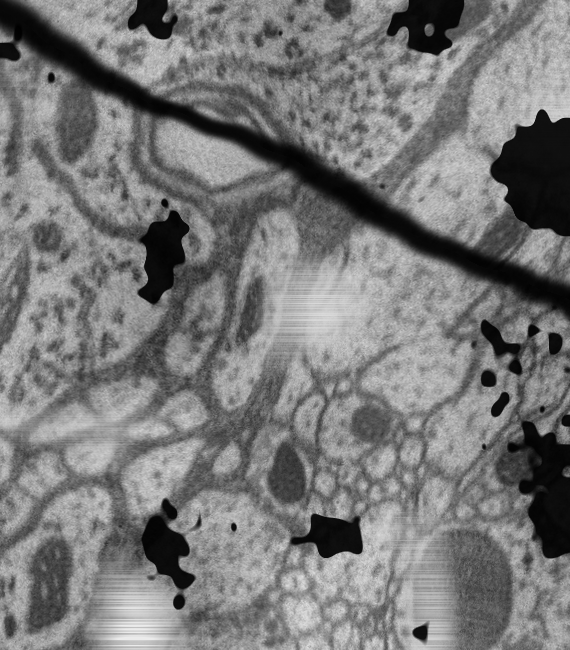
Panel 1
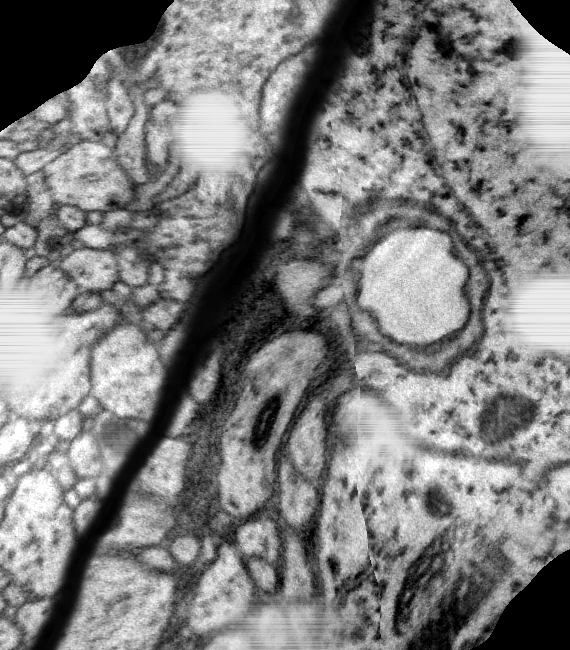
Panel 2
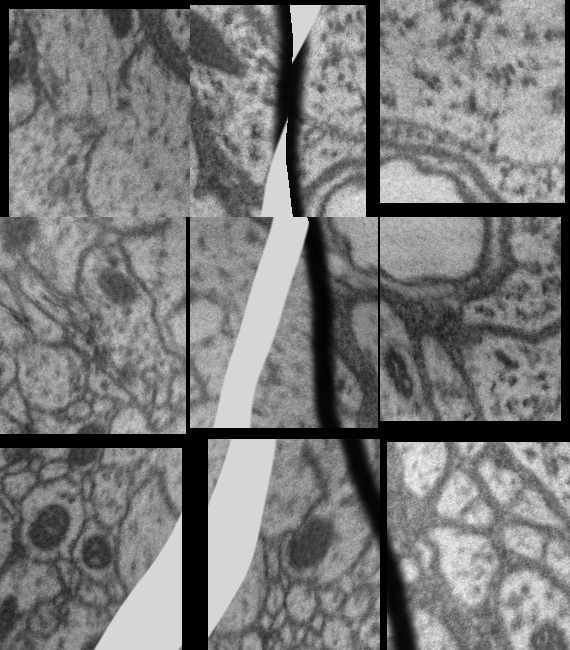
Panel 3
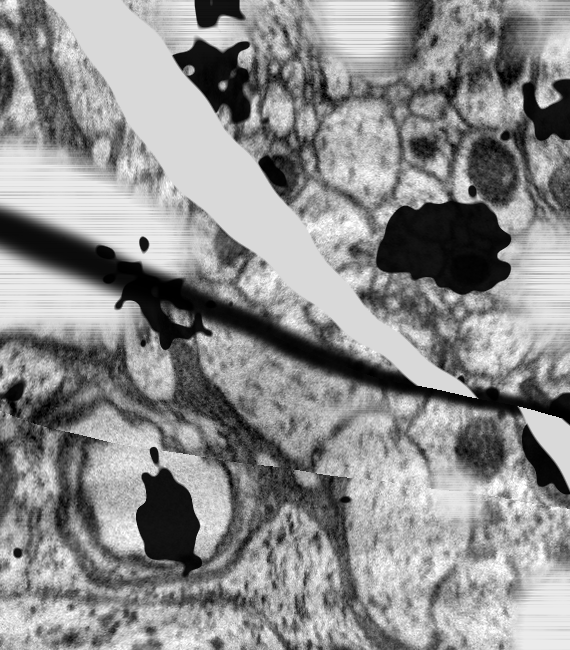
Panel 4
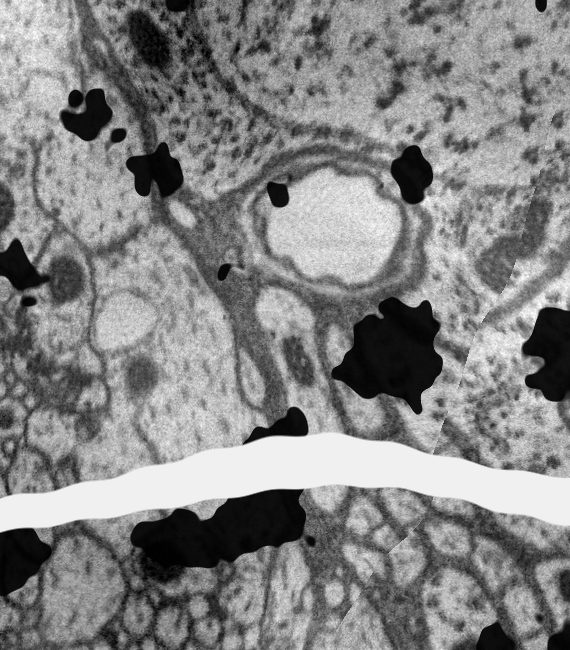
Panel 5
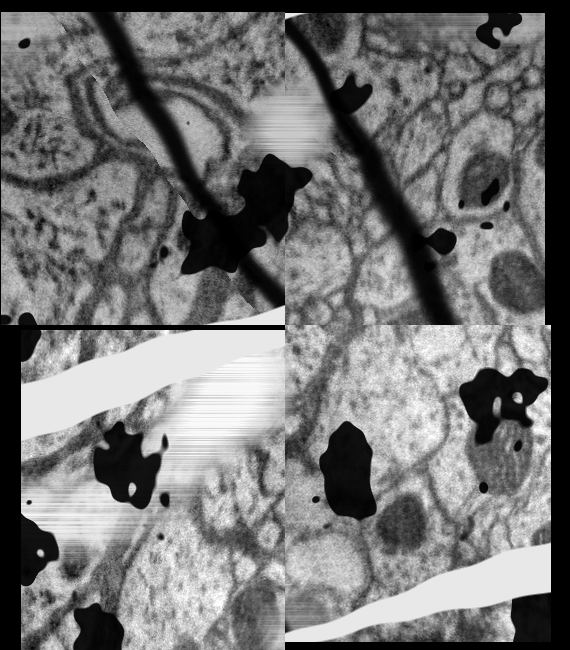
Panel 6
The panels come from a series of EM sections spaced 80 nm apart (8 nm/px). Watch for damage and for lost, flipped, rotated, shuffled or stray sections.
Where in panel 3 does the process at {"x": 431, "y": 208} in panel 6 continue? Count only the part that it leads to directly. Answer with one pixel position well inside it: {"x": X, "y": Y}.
{"x": 95, "y": 551}

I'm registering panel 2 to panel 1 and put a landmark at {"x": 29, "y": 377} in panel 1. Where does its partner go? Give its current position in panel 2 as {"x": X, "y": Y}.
{"x": 357, "y": 648}

